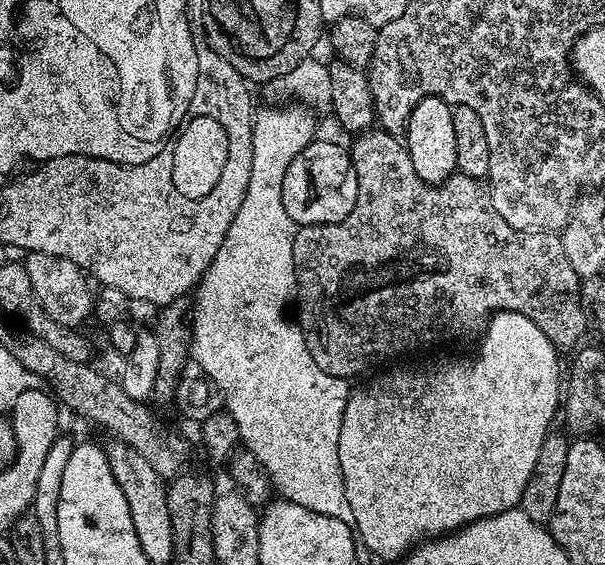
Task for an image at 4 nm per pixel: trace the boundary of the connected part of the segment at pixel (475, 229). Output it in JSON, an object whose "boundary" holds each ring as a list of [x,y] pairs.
{"boundary":[[[385,130],[361,131],[354,139],[355,144],[350,144],[349,147],[357,173],[357,201],[353,205],[353,213],[349,213],[349,217],[345,217],[339,223],[299,227],[293,241],[297,303],[299,299],[297,322],[303,331],[309,353],[313,353],[313,361],[317,361],[317,365],[321,365],[325,373],[351,381],[354,380],[354,375],[359,375],[362,371],[385,362],[386,359],[395,359],[398,355],[405,354],[410,347],[431,347],[434,343],[455,343],[458,339],[471,339],[486,328],[491,316],[497,311],[512,311],[529,317],[529,321],[533,321],[533,325],[537,325],[537,329],[541,329],[541,333],[549,337],[549,341],[556,349],[571,346],[574,348],[580,342],[578,339],[587,327],[589,329],[589,311],[584,300],[583,303],[579,300],[581,280],[577,273],[573,273],[573,265],[569,265],[569,257],[565,257],[563,241],[558,234],[550,231],[513,229],[513,225],[509,225],[509,221],[505,221],[505,217],[501,217],[501,213],[497,213],[491,204],[488,184],[484,180],[456,173],[438,185],[423,183],[421,177],[417,177],[417,169],[413,169],[413,161],[406,146]]]}

